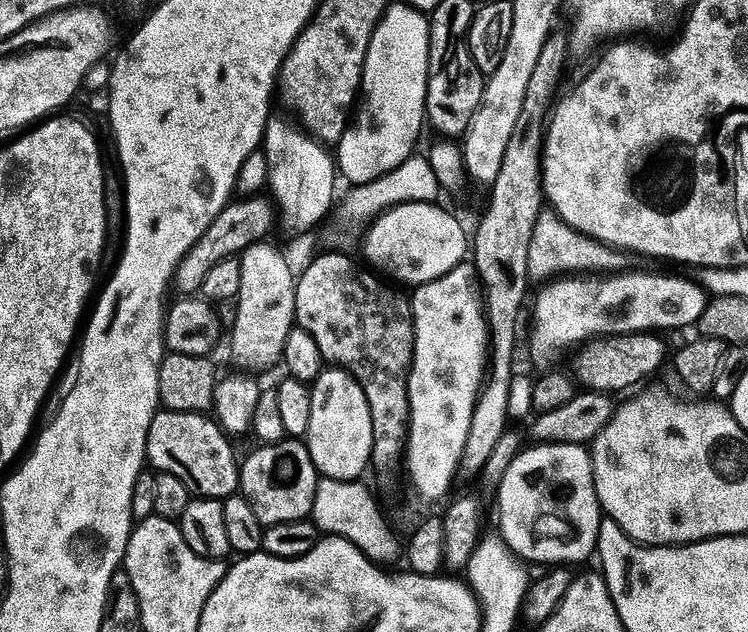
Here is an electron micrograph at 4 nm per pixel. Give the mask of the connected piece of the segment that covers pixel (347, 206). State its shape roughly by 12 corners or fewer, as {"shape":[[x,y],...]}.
{"shape":[[413,154],[340,204],[340,228],[363,233],[400,204],[442,189],[427,155]]}

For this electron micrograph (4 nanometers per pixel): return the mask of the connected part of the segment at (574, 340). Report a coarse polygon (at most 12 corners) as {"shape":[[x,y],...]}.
{"shape":[[625,270],[545,283],[528,352],[695,329],[695,279]]}

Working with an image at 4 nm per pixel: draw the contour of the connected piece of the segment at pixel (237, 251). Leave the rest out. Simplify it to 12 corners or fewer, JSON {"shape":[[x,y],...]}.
{"shape":[[269,197],[229,203],[173,280],[197,295],[218,262],[263,243],[278,222]]}

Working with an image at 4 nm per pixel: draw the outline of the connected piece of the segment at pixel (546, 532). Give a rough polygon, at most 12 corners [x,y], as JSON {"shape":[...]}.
{"shape":[[525,447],[499,529],[521,561],[576,566],[600,543],[592,453]]}

